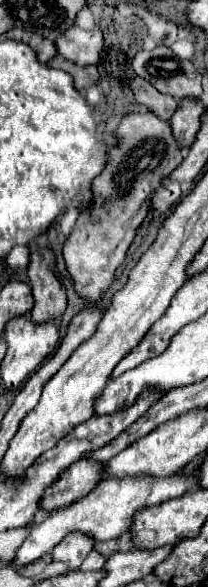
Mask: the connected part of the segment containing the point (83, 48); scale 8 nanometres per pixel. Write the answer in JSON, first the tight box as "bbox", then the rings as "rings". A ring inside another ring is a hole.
{"bbox":[55,26,103,66],"rings":[[[71,26],[69,30],[65,30],[65,34],[59,34],[59,38],[55,40],[55,46],[63,58],[79,66],[89,66],[99,62],[103,36],[99,28],[83,30],[79,26]]]}

